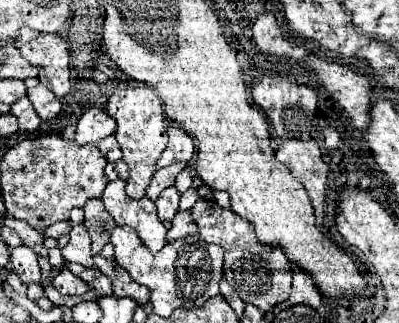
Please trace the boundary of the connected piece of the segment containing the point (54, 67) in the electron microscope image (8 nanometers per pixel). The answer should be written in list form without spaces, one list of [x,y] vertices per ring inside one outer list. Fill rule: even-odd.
[[[20,30],[16,40],[20,54],[38,68],[38,80],[58,98],[70,92],[70,54],[66,42],[58,34]]]

